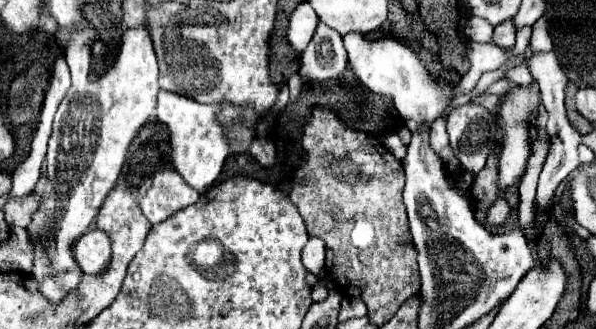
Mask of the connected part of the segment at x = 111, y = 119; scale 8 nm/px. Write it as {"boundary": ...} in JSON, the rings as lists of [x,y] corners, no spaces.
{"boundary":[[[148,25],[130,27],[122,37],[118,52],[114,65],[107,73],[97,78],[96,81],[88,81],[80,89],[74,87],[66,93],[66,97],[62,99],[62,103],[56,111],[56,117],[54,117],[54,133],[50,137],[48,159],[46,159],[48,183],[42,191],[42,205],[40,205],[38,213],[34,215],[32,225],[28,227],[32,245],[34,245],[34,253],[36,253],[34,267],[30,273],[40,283],[44,297],[52,299],[54,303],[58,299],[62,299],[68,291],[76,289],[80,275],[82,275],[78,263],[72,259],[72,253],[70,253],[72,241],[76,241],[80,235],[84,235],[90,229],[92,221],[96,219],[96,211],[100,209],[108,191],[114,187],[114,183],[120,175],[130,141],[136,137],[138,129],[148,121],[148,117],[153,115],[156,110],[157,95],[160,90],[159,66],[156,63],[156,53],[154,53]]]}

